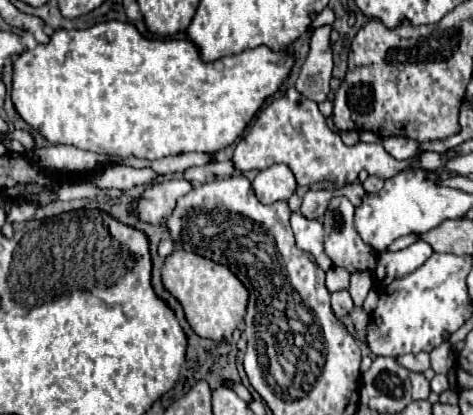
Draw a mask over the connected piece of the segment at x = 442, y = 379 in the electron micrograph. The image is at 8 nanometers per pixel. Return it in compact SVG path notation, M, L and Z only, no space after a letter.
M436 374L430 382L431 391L441 394L450 389L448 378L446 374Z

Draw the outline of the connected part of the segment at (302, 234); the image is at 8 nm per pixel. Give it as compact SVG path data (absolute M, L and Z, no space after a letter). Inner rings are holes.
M293 211L291 213L291 227L295 233L297 247L311 253L315 257L317 265L323 271L329 271L333 267L333 263L323 251L323 225L319 221L311 221L311 219L303 217L299 211Z

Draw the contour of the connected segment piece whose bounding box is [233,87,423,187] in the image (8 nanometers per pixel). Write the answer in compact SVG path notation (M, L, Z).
M289 87L279 99L271 101L255 119L253 127L249 127L249 133L237 143L233 151L233 165L237 171L261 171L271 167L273 163L287 165L297 185L311 185L319 181L331 181L337 187L349 185L357 181L357 175L361 169L367 169L369 175L375 175L379 179L391 179L401 171L415 169L415 161L423 153L413 155L413 159L397 161L389 153L385 153L381 143L355 143L347 147L339 133L333 133L327 127L327 119L319 111L317 103L311 99L305 99L295 87Z

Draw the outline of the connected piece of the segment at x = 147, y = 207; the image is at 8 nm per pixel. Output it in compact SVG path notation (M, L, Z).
M179 177L155 181L153 185L145 187L143 195L135 201L131 211L143 223L161 223L175 209L175 201L189 191L191 183Z

